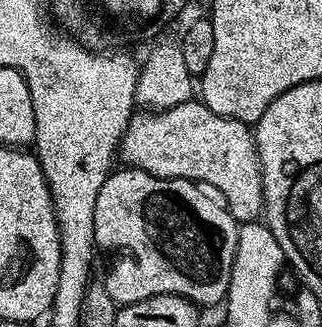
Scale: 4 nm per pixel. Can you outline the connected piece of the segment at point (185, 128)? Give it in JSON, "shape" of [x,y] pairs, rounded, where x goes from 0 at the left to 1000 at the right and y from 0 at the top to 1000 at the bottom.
{"shape":[[[593,303],[547,327],[500,339],[419,343],[379,419],[373,480],[376,489],[379,480],[391,489],[382,495],[394,508],[444,517],[475,541],[565,541],[578,554],[624,560],[630,569],[649,572],[686,606],[730,676],[742,682],[804,673],[807,654],[817,648],[814,502],[801,483],[801,453],[789,434],[780,385],[758,370],[671,352],[671,339],[630,321],[624,306]]]}

